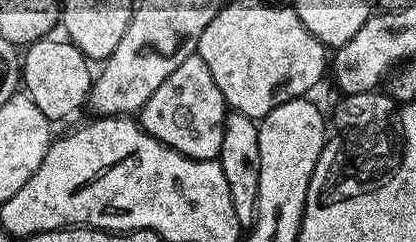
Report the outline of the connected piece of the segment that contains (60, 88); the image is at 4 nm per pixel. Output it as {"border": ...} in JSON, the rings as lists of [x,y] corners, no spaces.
{"border":[[[50,36],[29,43],[21,64],[24,93],[29,95],[39,112],[43,112],[43,116],[47,116],[53,124],[71,117],[80,106],[84,107],[88,103],[95,77],[94,71],[89,71],[91,62],[84,52],[74,42],[58,38]]]}

